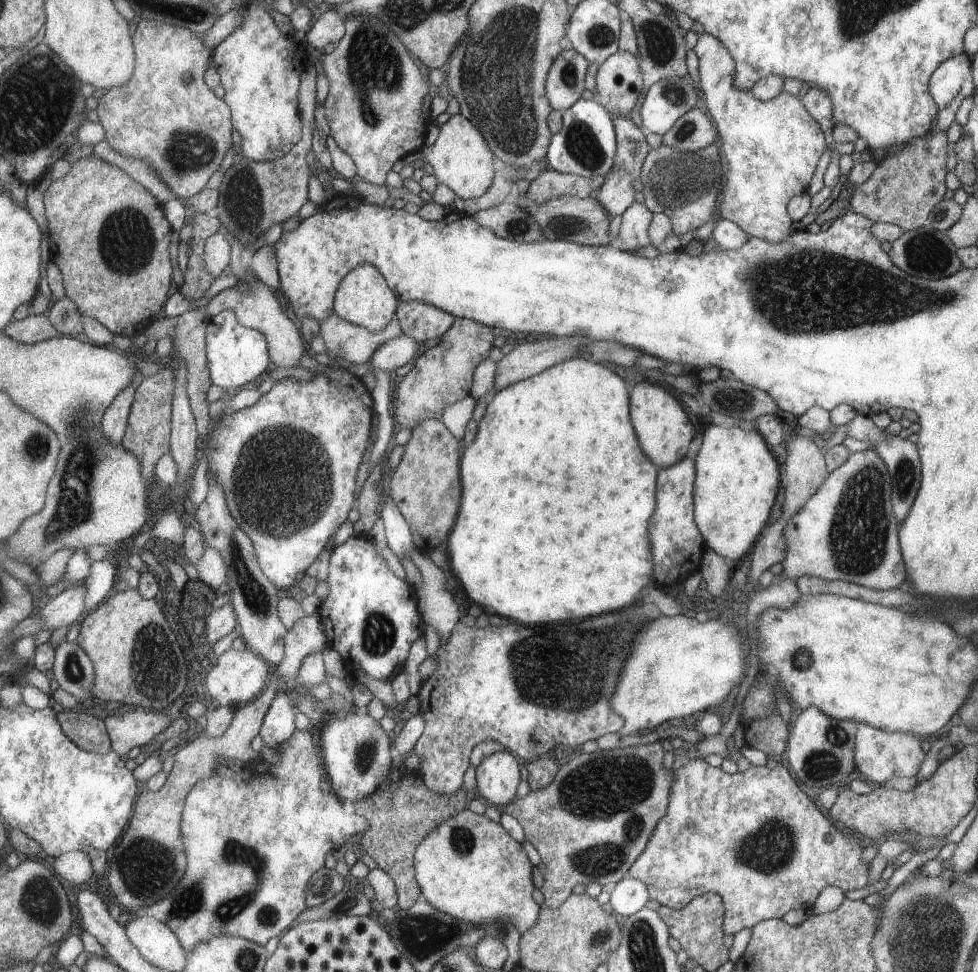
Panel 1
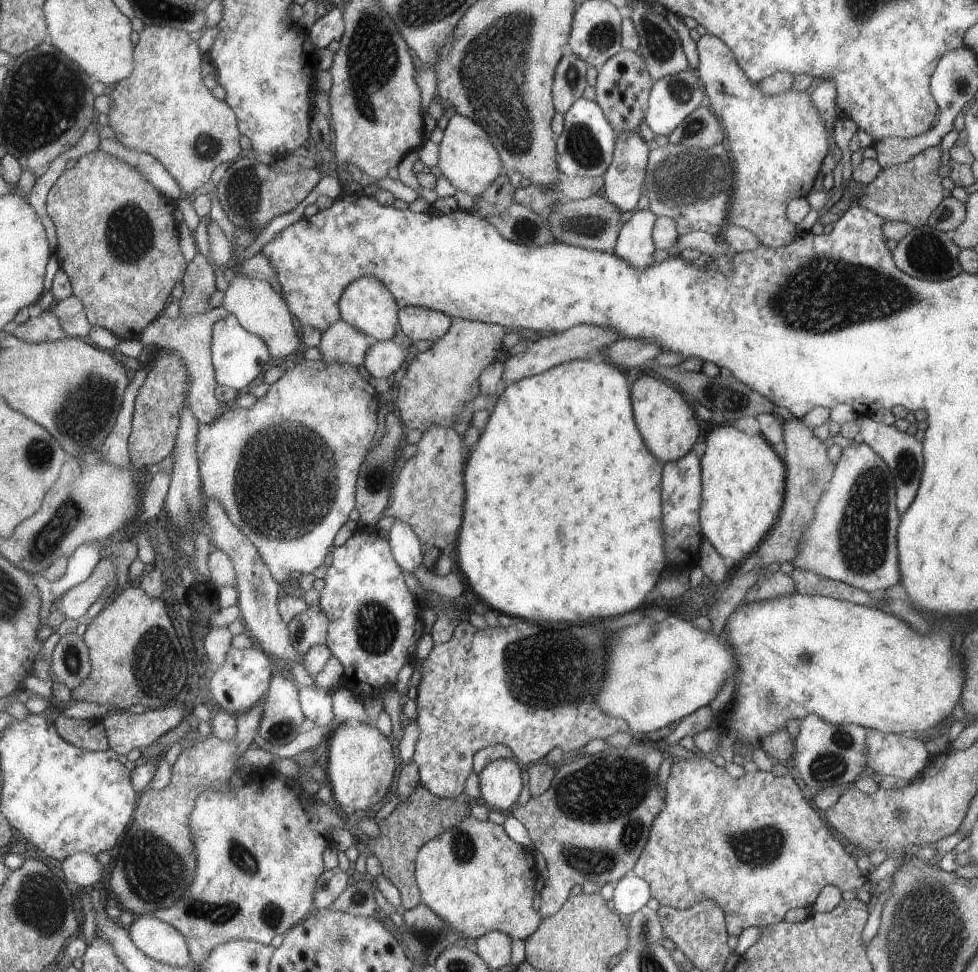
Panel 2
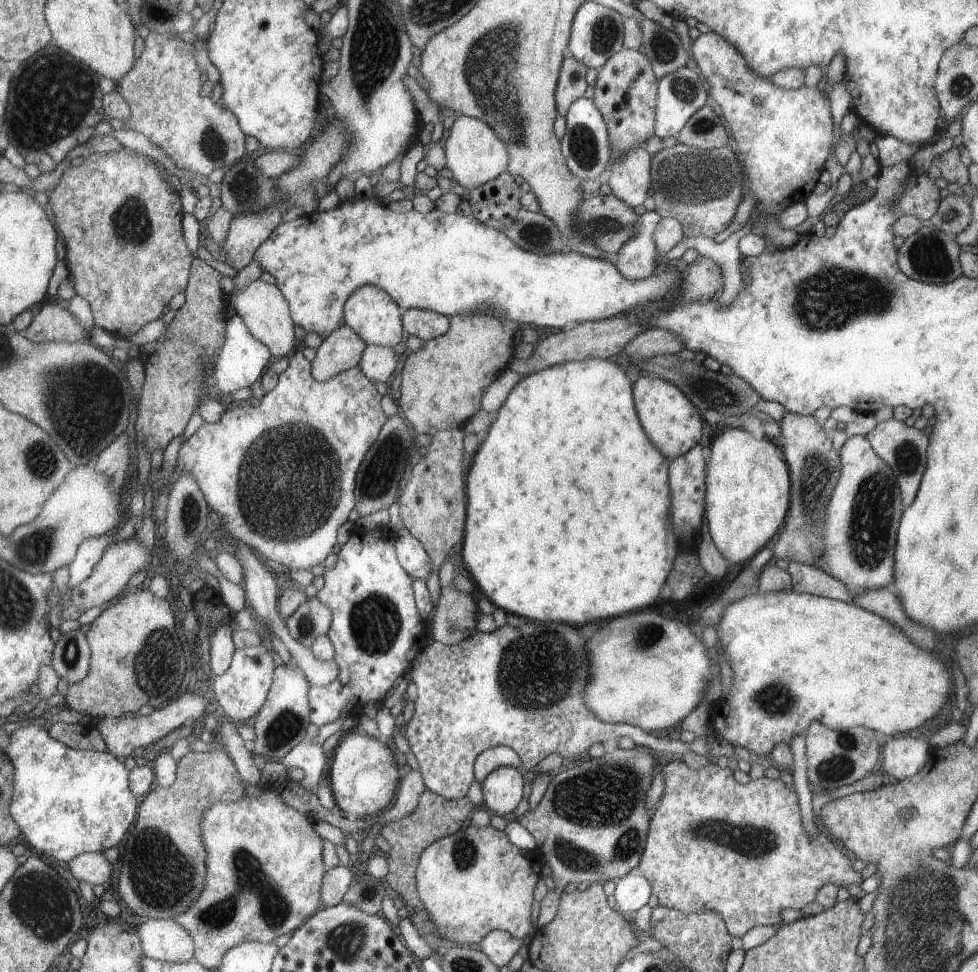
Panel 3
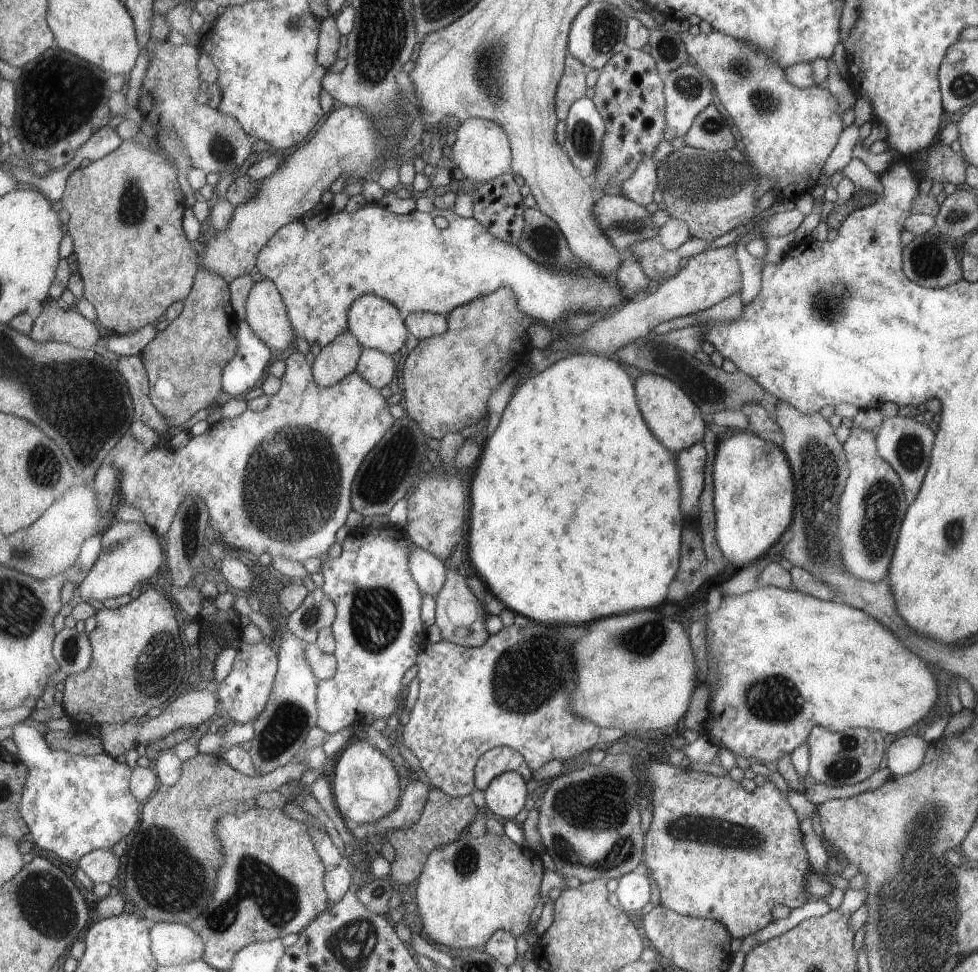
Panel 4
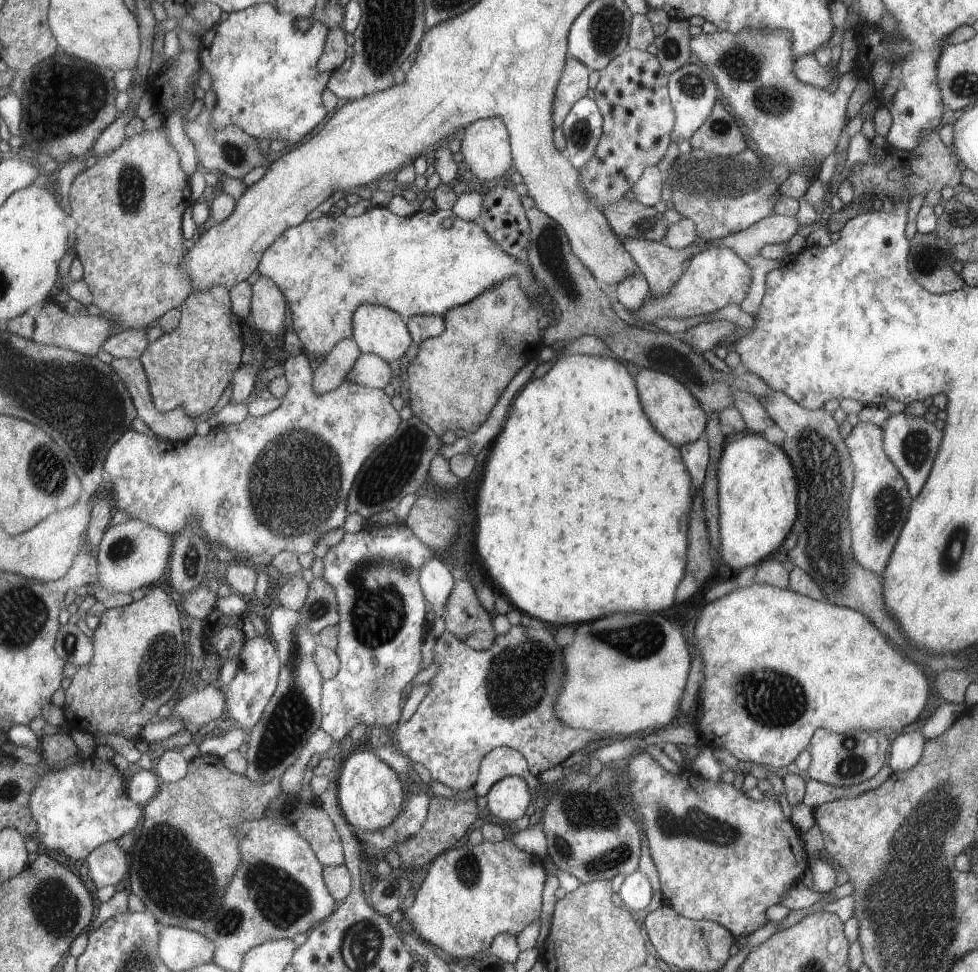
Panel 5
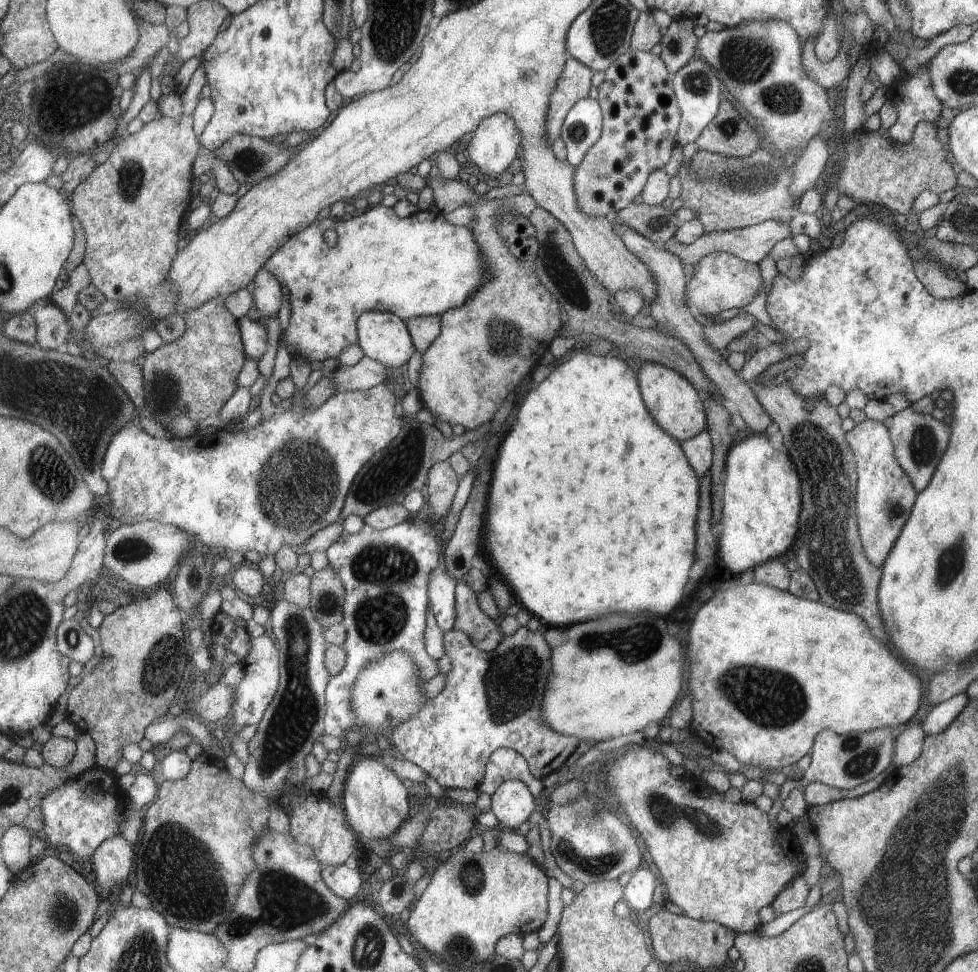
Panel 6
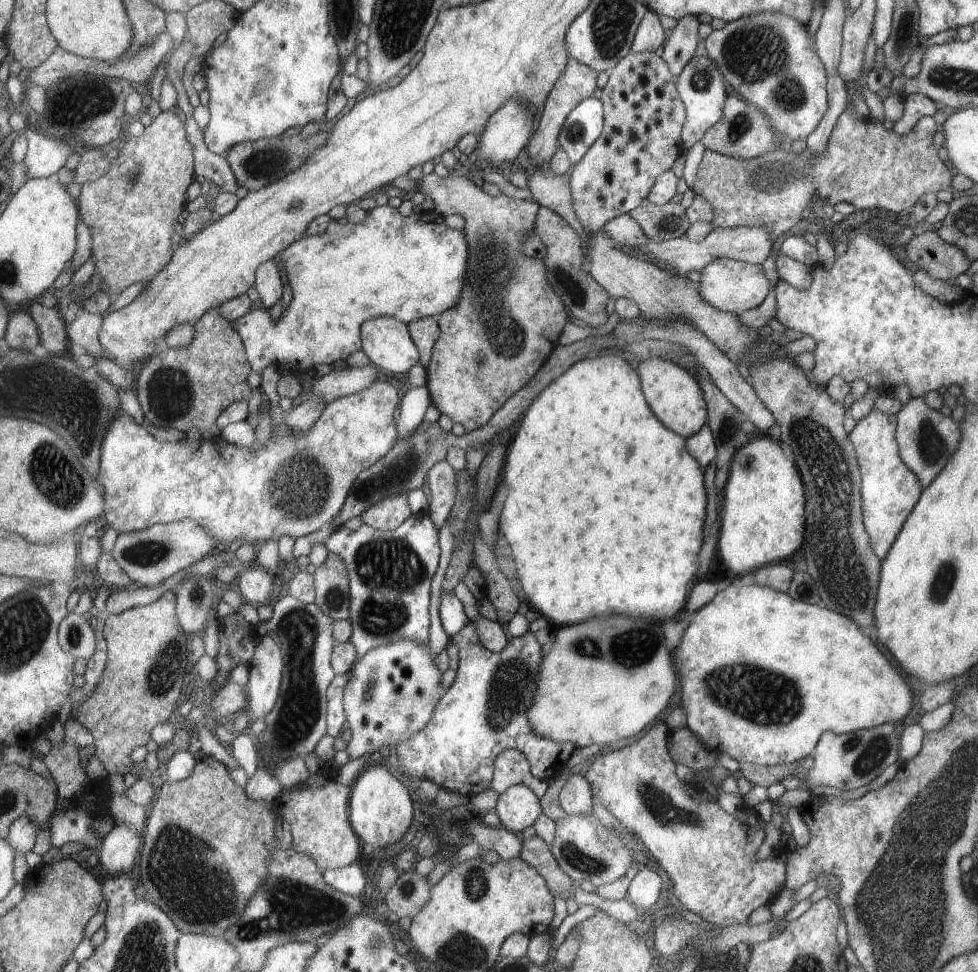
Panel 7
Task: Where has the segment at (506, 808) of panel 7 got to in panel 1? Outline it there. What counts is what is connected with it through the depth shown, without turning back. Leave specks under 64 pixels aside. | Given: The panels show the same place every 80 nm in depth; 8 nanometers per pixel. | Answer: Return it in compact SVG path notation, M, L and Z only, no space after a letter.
M507 750L493 752L475 766L475 789L498 809L513 801L517 782L519 764Z

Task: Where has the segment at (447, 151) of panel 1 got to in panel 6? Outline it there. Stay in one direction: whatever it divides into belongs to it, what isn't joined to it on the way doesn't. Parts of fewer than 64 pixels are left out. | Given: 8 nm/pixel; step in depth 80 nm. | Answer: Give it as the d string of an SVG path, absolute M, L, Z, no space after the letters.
M500 112L483 119L463 145L481 174L493 179L503 177L503 171L519 156L521 138L514 120Z

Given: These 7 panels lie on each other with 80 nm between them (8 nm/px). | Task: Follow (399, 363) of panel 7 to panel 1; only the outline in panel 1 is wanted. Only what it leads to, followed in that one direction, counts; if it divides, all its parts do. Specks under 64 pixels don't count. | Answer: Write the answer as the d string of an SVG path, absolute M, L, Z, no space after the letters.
M361 262L355 269L346 275L339 282L338 291L334 294L334 314L342 320L361 326L369 332L382 330L394 317L397 307L397 298L393 296L386 280L383 279L381 272L377 267Z

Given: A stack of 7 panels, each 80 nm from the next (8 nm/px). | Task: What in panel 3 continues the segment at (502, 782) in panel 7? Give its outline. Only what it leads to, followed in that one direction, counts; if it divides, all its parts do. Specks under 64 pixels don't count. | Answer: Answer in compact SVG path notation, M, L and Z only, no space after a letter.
M497 745L482 750L474 761L474 780L481 784L494 768L502 766L524 769L519 755L511 747Z

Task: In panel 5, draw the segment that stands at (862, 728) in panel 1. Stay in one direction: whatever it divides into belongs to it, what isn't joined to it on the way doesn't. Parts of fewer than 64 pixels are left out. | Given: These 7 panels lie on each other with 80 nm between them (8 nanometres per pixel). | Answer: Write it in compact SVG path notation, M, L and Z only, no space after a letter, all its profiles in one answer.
M918 731L897 733L891 743L890 761L892 772L905 771L915 766L922 754L925 737Z

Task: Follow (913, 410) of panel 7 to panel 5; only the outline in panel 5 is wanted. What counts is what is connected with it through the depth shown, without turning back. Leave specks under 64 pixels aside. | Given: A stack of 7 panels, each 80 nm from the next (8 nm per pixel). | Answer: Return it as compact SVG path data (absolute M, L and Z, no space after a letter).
M905 412L890 414L881 425L883 450L902 473L913 499L918 496L922 486L926 484L926 478L933 468L935 457L938 454L938 446L942 442L942 429L937 423L928 423L923 417L908 415Z

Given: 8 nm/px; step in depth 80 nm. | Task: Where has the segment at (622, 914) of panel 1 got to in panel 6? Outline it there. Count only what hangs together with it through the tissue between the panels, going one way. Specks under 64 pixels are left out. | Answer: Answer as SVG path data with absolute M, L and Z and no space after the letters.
M646 867L633 872L622 896L631 910L633 910L633 913L638 910L645 910L645 908L651 906L654 901L652 899L654 890L658 882L659 878L654 876L652 871Z

